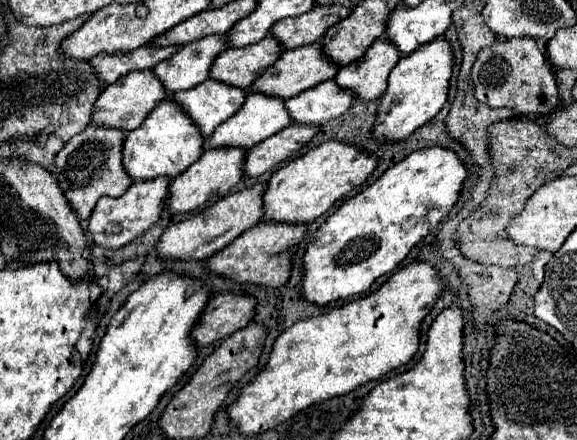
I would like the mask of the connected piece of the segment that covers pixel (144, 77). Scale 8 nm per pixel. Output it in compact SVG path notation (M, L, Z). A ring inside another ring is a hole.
M142 70L142 72L128 72L126 76L120 76L114 84L106 86L96 100L92 122L100 126L116 126L122 130L134 130L138 128L144 118L152 112L154 106L158 106L166 98L166 90L160 84L158 76L154 76L152 70Z

